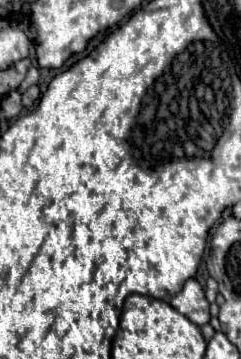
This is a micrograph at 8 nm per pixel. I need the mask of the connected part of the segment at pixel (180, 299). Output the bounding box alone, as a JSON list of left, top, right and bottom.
[171,279,209,327]

